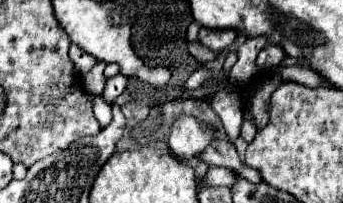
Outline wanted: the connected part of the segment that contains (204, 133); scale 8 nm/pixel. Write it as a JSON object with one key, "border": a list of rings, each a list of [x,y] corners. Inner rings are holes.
{"border":[[[181,115],[173,123],[173,131],[169,135],[169,147],[173,155],[181,161],[189,161],[199,157],[213,141],[217,139],[217,131],[211,125],[199,123],[199,119]]]}

